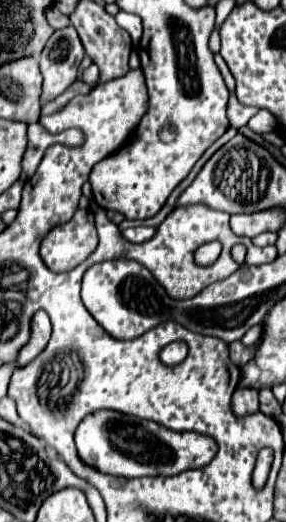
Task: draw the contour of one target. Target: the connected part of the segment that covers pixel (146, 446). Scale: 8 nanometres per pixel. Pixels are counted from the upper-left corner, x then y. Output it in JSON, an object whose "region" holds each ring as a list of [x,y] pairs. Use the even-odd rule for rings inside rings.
{"region":[[[102,410],[86,416],[76,428],[76,448],[80,458],[112,476],[140,478],[140,476],[172,476],[184,470],[206,466],[218,452],[214,438],[194,432],[174,432],[156,422],[136,416],[126,416],[114,410]]]}

